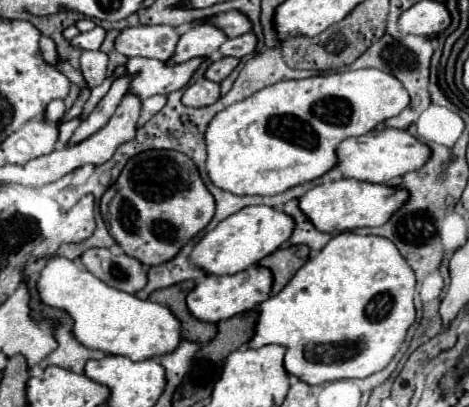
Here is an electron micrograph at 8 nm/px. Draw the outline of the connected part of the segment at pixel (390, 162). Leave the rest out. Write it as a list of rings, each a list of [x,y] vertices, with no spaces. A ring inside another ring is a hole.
[[[382,129],[382,131],[370,131],[360,137],[348,137],[336,147],[336,169],[342,173],[342,177],[364,181],[364,183],[382,183],[397,186],[401,183],[404,173],[420,169],[428,159],[432,151],[416,141],[410,133],[400,129]]]

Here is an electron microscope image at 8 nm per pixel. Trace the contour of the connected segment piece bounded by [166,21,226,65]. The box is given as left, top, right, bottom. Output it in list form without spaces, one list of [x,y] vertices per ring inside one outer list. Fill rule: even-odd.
[[[194,21],[192,27],[180,37],[176,45],[176,53],[166,61],[166,65],[184,63],[194,57],[210,59],[224,41],[226,41],[226,35],[220,29],[212,27],[206,21]]]

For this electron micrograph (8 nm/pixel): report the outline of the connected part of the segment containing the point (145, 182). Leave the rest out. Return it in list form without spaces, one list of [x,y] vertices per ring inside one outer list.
[[[144,151],[134,155],[120,177],[108,187],[100,199],[100,213],[108,225],[108,233],[122,251],[140,263],[152,267],[170,261],[196,233],[200,233],[214,215],[214,197],[200,179],[200,173],[190,157],[180,151]]]

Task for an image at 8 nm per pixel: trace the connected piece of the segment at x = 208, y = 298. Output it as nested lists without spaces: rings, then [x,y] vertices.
[[[252,265],[240,273],[234,275],[206,275],[186,297],[186,305],[190,309],[190,313],[200,319],[200,321],[208,321],[208,323],[218,323],[222,319],[230,319],[238,313],[244,313],[252,307],[256,307],[258,303],[266,301],[270,297],[270,289],[272,289],[272,273],[260,265]]]

